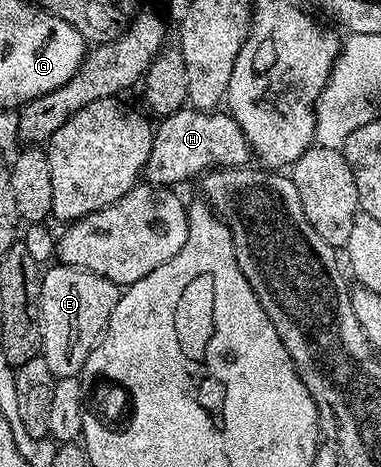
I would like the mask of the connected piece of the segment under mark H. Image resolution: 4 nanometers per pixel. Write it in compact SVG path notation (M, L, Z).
M191 106L179 108L155 125L150 146L150 158L142 176L147 183L177 186L183 180L199 177L213 168L242 168L253 159L238 121L224 110L201 110Z

